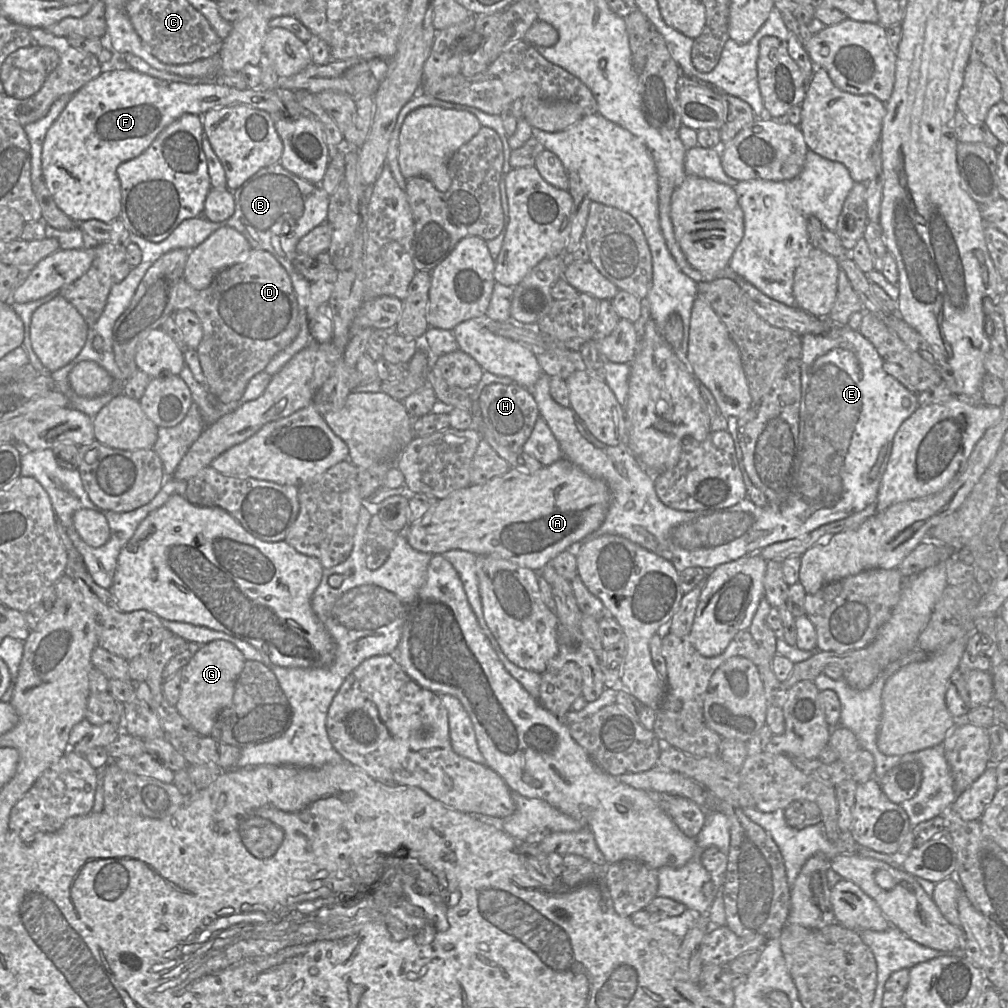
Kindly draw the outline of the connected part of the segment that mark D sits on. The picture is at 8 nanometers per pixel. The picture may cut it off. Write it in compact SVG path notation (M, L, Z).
M251 250L249 256L244 261L237 263L231 267L228 267L221 272L219 272L216 277L213 279L212 283L203 290L197 290L188 284L185 280L181 280L174 292L174 312L181 310L190 310L194 312L197 317L200 319L203 336L200 341L200 344L197 347L197 355L202 368L203 374L206 378L206 388L211 396L216 398L218 401L223 403L231 403L240 401L242 398L245 388L249 380L256 375L264 371L271 359L288 347L296 338L299 333L299 305L297 301L296 294L294 292L291 278L285 268L275 259L275 257L264 251L264 250Z

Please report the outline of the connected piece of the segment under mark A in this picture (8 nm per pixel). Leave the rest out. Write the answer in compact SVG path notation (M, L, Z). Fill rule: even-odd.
M562 457L553 464L542 466L541 469L532 473L523 473L511 468L505 474L494 477L484 484L470 485L466 488L454 491L446 498L439 499L438 502L430 508L420 520L411 522L407 529L403 532L403 535L413 549L419 552L431 554L432 556L442 555L450 550L463 550L473 553L476 556L497 556L520 567L540 572L544 567L550 564L557 555L568 551L569 549L574 549L575 551L578 545L592 535L603 523L610 502L611 492L606 482L589 476L582 469L573 464L573 462L569 459Z

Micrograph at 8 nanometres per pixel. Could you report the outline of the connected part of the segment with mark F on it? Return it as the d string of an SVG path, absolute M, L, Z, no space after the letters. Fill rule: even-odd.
M132 68L106 71L79 89L48 129L41 154L43 181L57 207L77 224L87 220L114 221L121 211L121 188L116 173L120 164L142 154L167 126L184 114L203 116L210 110L233 105L246 105L266 111L274 120L295 121L314 116L298 103L294 91L287 89L263 90L257 87L237 90L220 82L169 82Z

